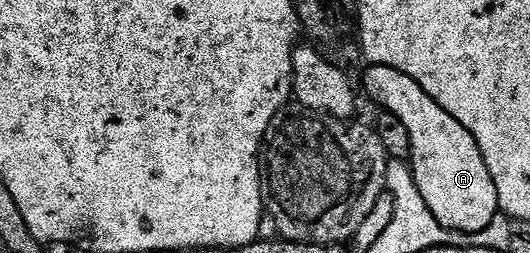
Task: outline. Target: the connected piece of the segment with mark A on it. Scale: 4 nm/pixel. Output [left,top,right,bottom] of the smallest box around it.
[364,65,499,233]

